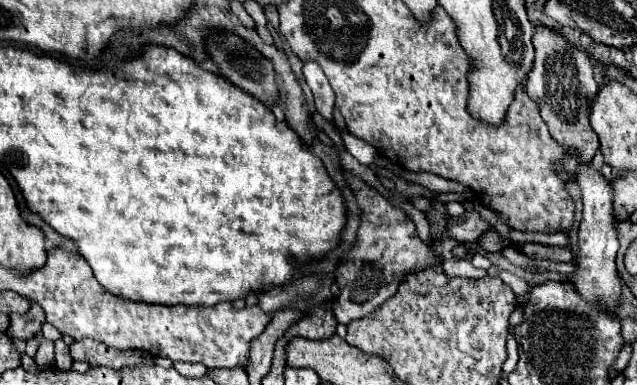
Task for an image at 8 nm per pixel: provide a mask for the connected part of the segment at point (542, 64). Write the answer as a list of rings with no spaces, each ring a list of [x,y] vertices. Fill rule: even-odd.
[[[542,24],[536,26],[532,44],[536,50],[536,62],[526,82],[526,94],[540,106],[540,116],[552,138],[568,152],[576,154],[578,164],[590,164],[598,150],[598,138],[590,126],[590,106],[600,88],[594,84],[594,64],[584,50],[572,46],[564,36]]]

